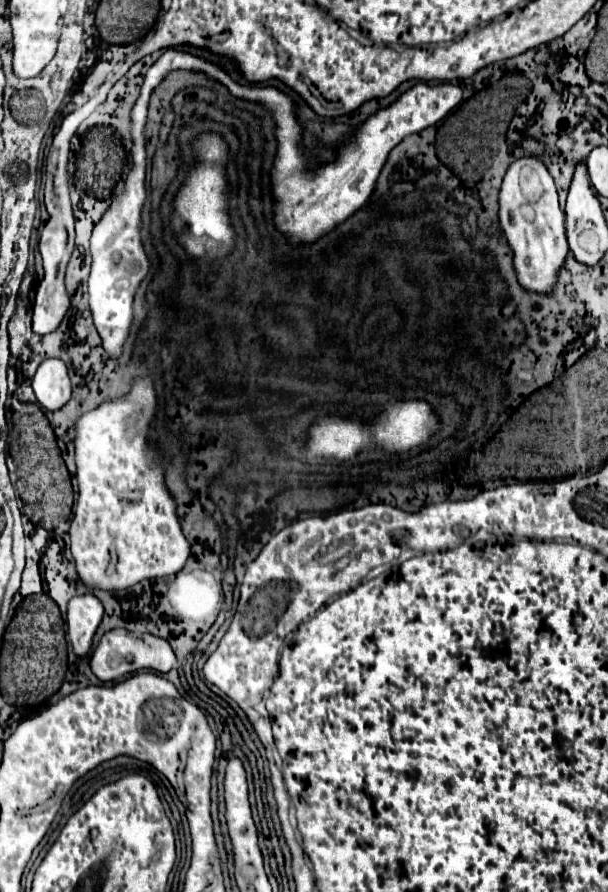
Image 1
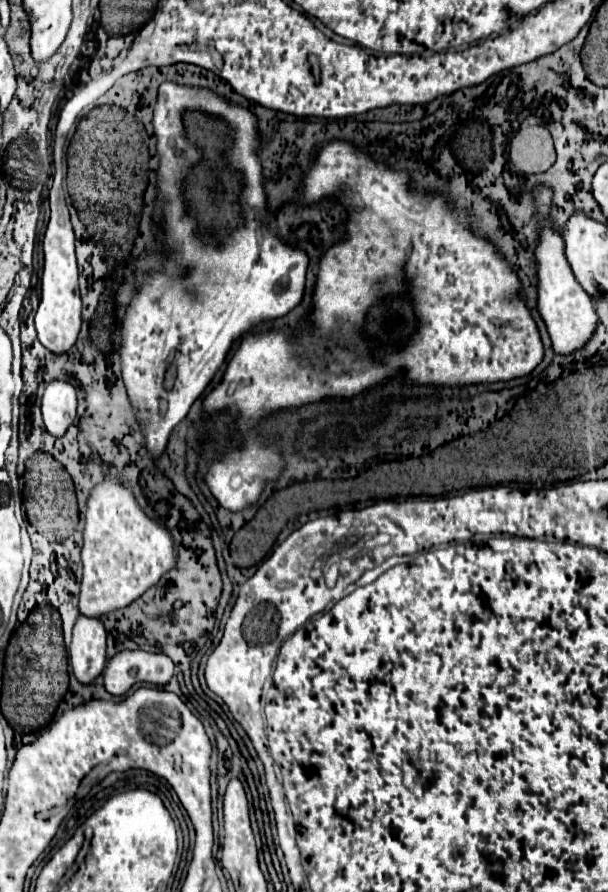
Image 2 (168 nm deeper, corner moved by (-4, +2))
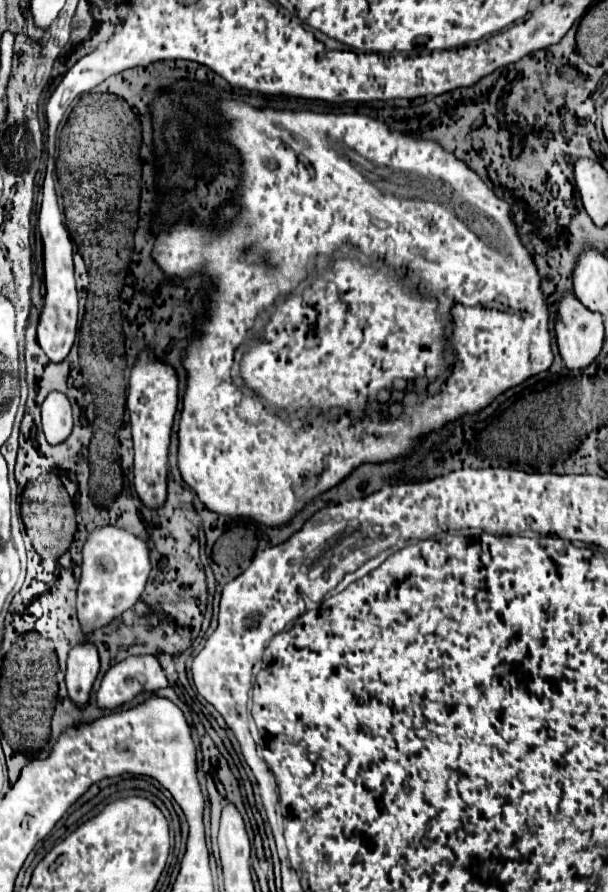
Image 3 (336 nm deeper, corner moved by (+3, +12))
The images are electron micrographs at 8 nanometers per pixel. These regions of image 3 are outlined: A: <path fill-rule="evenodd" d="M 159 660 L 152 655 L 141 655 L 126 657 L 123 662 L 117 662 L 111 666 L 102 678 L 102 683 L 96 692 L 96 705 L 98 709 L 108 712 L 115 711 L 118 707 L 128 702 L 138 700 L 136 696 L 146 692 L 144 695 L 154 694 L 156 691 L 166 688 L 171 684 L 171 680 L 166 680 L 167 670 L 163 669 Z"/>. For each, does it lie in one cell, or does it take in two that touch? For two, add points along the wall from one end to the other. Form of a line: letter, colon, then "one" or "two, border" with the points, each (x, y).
A: one

